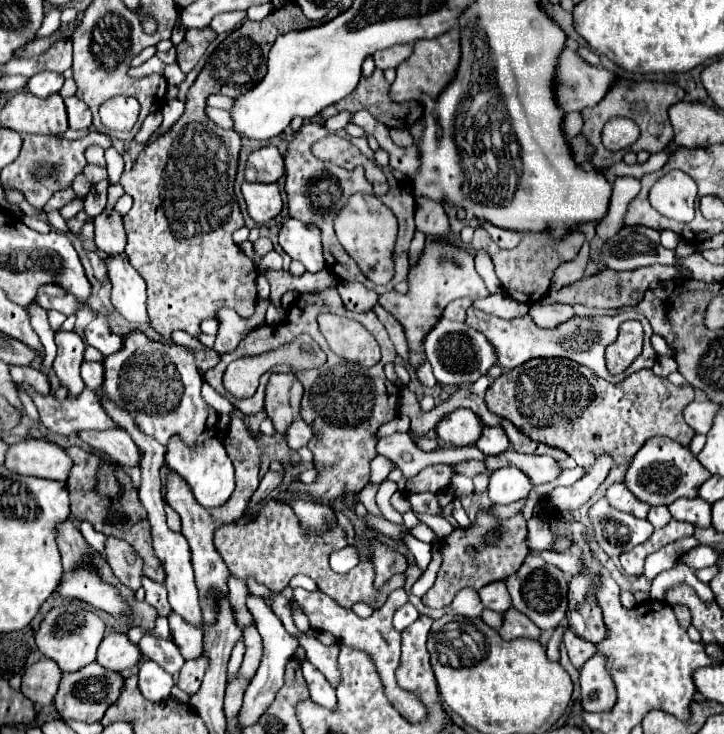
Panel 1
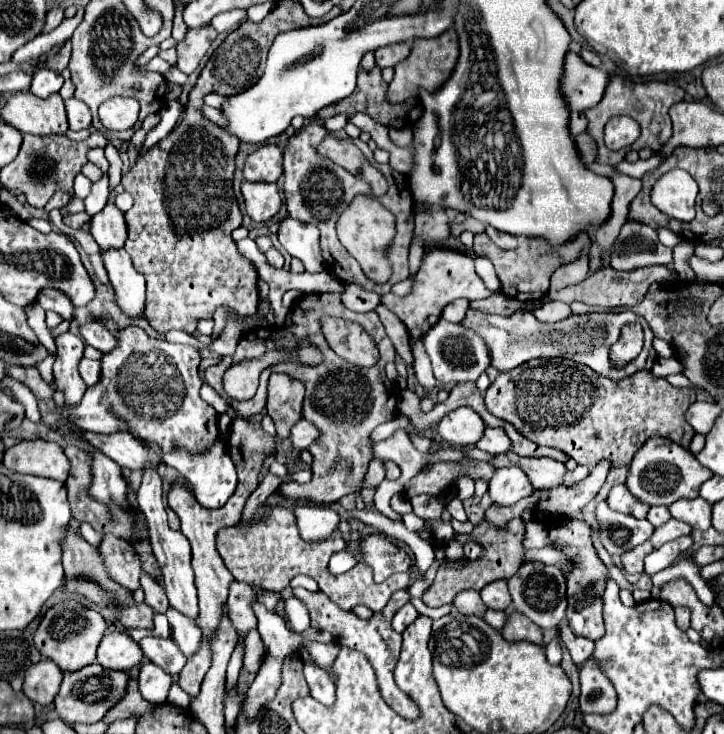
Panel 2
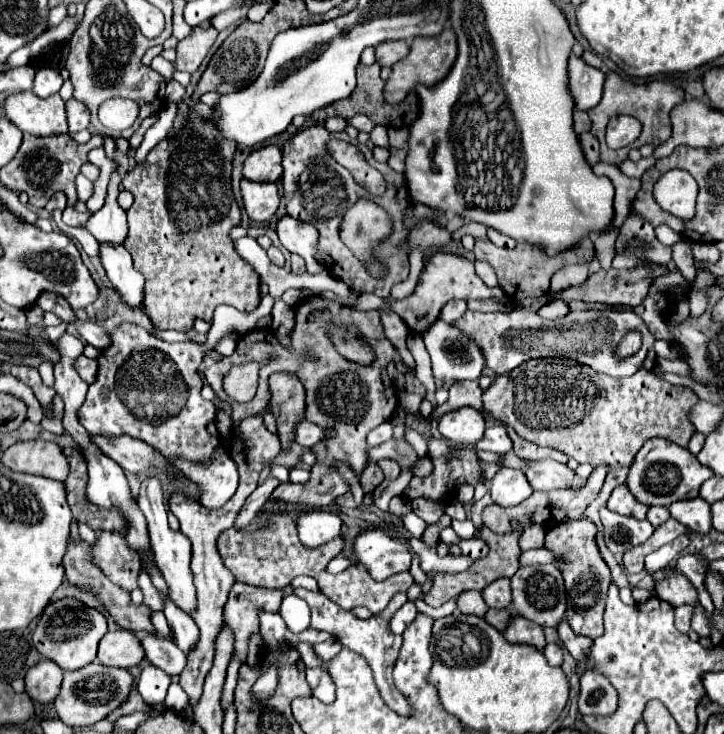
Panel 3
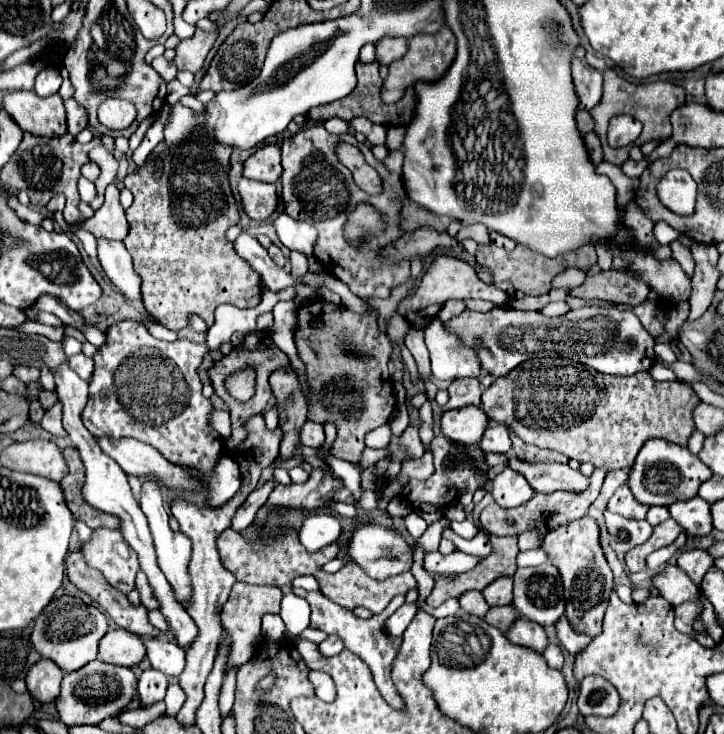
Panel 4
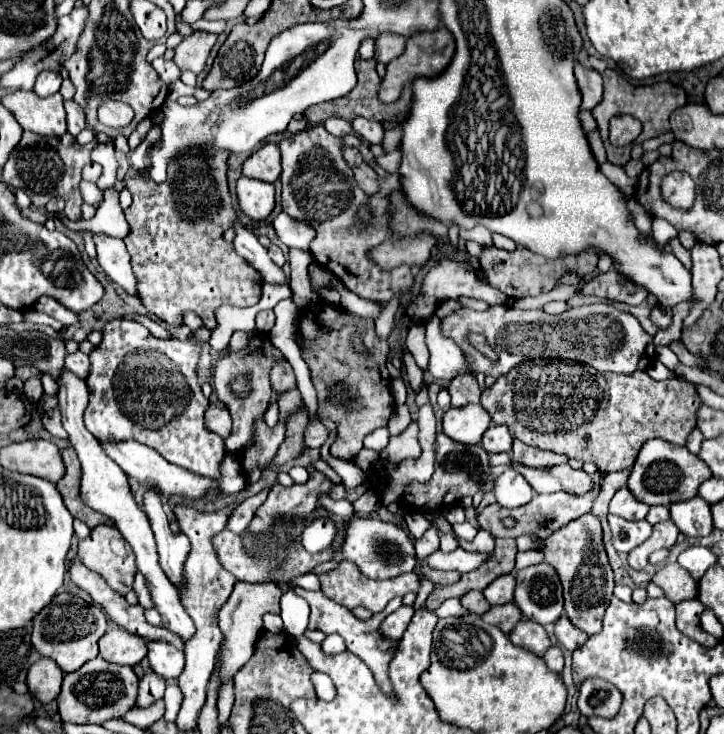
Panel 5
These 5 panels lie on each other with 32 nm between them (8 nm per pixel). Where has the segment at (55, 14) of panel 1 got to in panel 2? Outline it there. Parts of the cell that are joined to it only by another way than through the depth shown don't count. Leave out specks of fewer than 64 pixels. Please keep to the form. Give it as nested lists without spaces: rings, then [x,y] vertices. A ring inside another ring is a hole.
[[[56,6],[56,8],[52,8],[52,10],[46,14],[46,22],[44,22],[42,34],[46,34],[46,32],[52,32],[54,28],[58,28],[58,26],[60,26],[60,22],[62,22],[62,18],[64,18],[64,8],[62,8],[62,6]]]

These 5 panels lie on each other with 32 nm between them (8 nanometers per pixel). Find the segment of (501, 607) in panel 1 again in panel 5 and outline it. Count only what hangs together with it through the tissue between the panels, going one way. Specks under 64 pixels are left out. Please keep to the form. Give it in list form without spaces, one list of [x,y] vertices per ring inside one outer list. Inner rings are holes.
[[[508,574],[508,576],[500,576],[500,580],[494,580],[488,588],[484,588],[484,596],[488,600],[490,606],[496,606],[496,604],[508,604],[512,602],[512,596],[514,596],[514,576]]]

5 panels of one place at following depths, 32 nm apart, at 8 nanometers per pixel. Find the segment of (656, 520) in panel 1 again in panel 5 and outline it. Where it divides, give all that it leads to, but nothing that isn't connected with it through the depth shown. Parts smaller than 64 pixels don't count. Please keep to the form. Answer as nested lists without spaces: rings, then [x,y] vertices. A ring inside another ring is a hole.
[[[652,506],[650,512],[648,512],[648,516],[646,516],[646,520],[648,520],[652,526],[658,524],[658,522],[664,522],[664,520],[668,520],[668,518],[670,518],[668,506]]]

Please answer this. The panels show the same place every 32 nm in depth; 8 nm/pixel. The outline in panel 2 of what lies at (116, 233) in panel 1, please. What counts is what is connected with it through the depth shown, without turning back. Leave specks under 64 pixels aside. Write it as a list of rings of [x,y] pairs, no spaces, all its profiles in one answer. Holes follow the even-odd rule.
[[[108,202],[102,212],[92,216],[92,236],[100,250],[120,250],[126,242],[124,214],[116,204]]]

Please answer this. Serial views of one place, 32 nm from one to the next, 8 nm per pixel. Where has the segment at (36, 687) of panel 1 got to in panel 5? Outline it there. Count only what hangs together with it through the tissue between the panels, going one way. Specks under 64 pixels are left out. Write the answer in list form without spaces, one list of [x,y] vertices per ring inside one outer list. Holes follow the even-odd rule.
[[[40,658],[34,662],[28,670],[28,690],[30,694],[40,700],[42,704],[52,702],[60,694],[60,684],[62,684],[64,672],[58,668],[58,664],[50,658]]]

